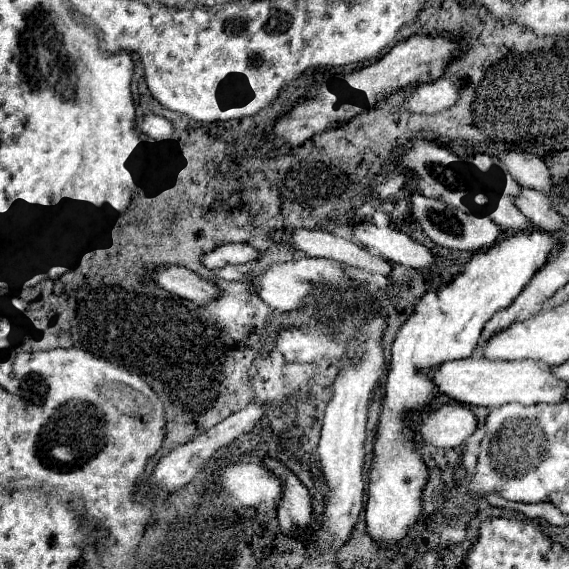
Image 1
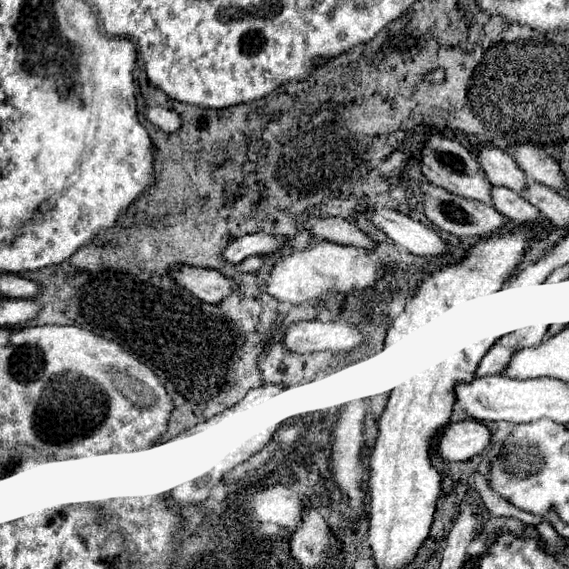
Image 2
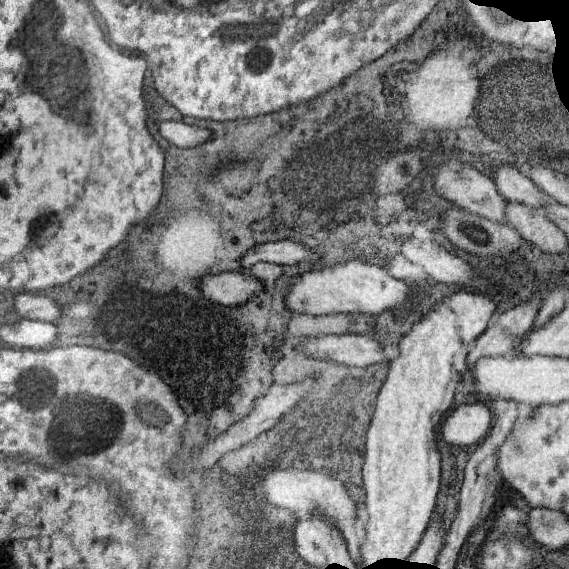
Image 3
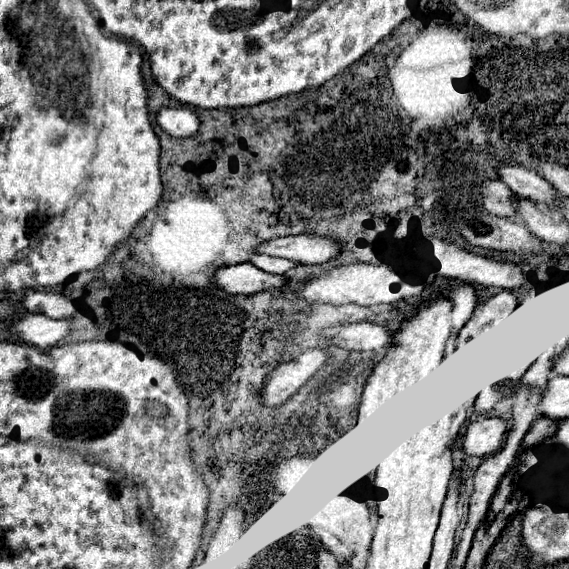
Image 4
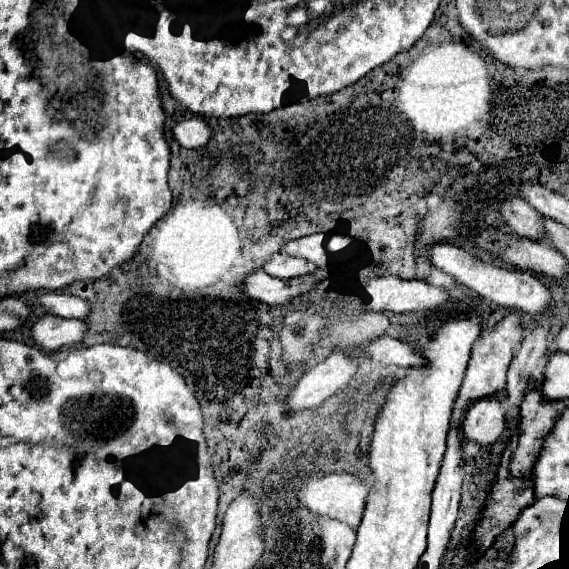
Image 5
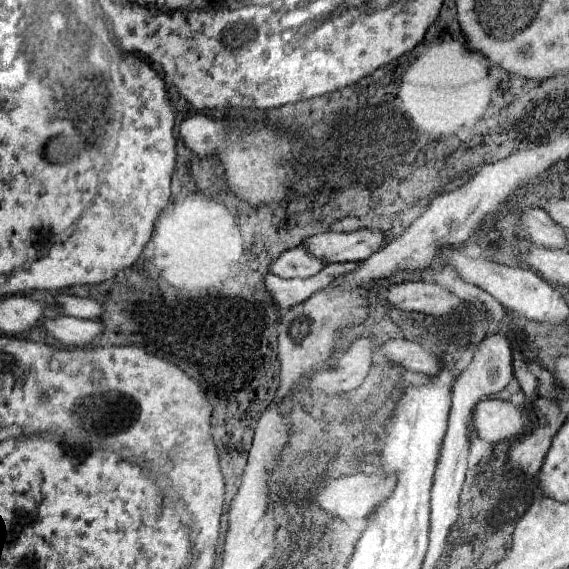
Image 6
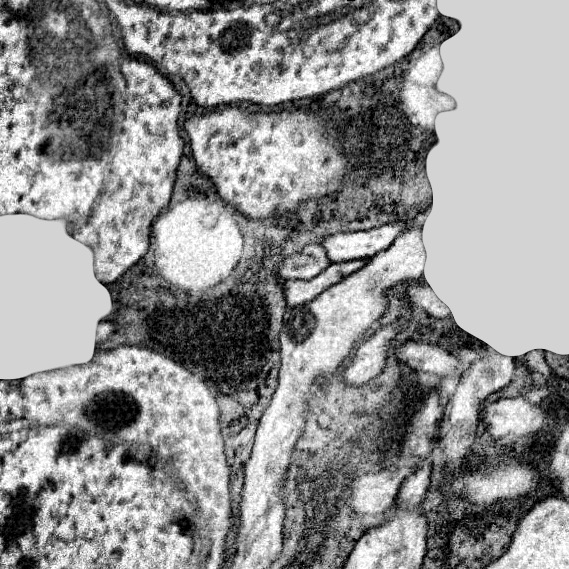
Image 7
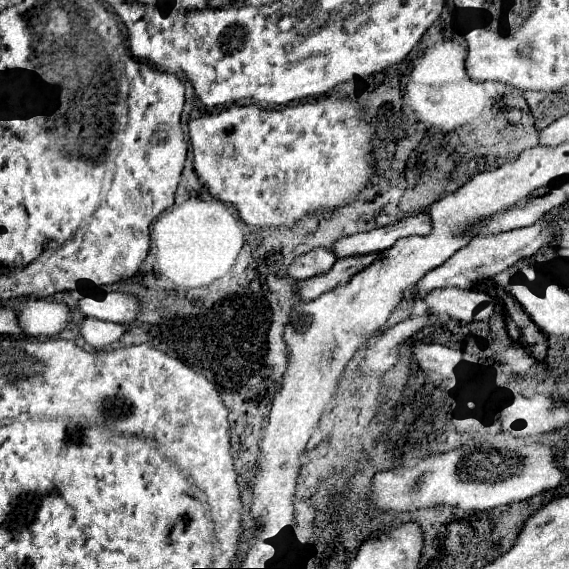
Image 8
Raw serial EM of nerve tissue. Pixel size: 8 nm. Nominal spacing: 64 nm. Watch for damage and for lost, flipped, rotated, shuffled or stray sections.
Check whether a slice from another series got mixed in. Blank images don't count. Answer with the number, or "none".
none

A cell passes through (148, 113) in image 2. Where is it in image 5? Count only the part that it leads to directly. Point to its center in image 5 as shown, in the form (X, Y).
(195, 133)

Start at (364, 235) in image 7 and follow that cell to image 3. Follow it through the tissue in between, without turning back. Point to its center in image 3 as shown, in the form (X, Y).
(284, 253)

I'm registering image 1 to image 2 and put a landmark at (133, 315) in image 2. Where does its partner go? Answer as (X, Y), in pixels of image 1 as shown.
(137, 327)

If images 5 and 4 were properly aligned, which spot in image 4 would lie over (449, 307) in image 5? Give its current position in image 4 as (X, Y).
(441, 294)

